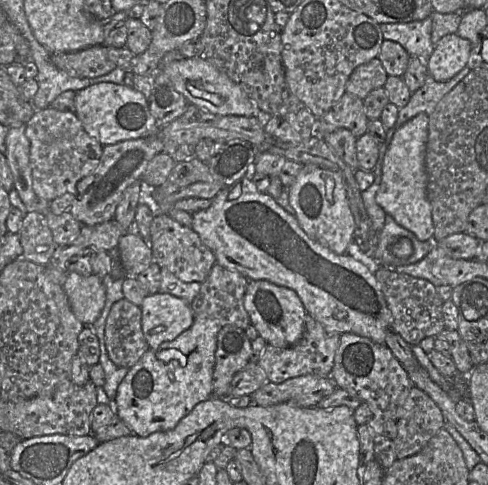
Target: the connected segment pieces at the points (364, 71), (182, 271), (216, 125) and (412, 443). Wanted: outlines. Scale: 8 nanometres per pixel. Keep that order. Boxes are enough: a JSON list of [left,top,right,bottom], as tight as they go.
[[346,58,387,100],[149,211,216,283],[155,104,270,163],[397,386,445,459]]

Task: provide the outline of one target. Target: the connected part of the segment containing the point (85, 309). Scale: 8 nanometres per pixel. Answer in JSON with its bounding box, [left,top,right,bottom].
[63,272,106,325]

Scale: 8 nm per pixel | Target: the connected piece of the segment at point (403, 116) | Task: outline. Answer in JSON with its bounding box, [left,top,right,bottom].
[393,66,471,130]

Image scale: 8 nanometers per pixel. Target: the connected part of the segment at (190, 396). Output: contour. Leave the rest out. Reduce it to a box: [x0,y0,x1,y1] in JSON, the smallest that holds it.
[113,315,221,437]

